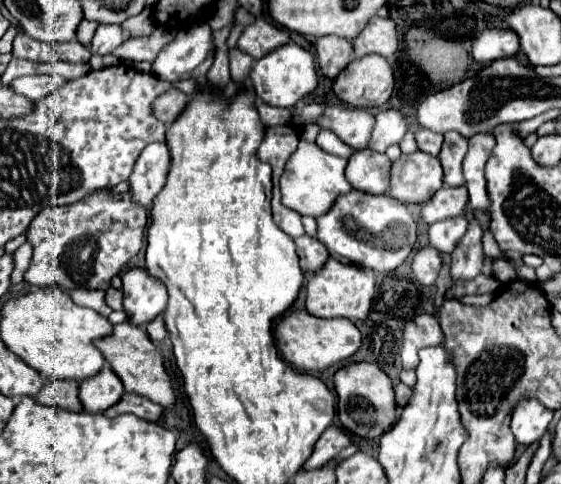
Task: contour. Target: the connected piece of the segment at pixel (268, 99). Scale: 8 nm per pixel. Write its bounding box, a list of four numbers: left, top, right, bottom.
[251,43,319,109]

